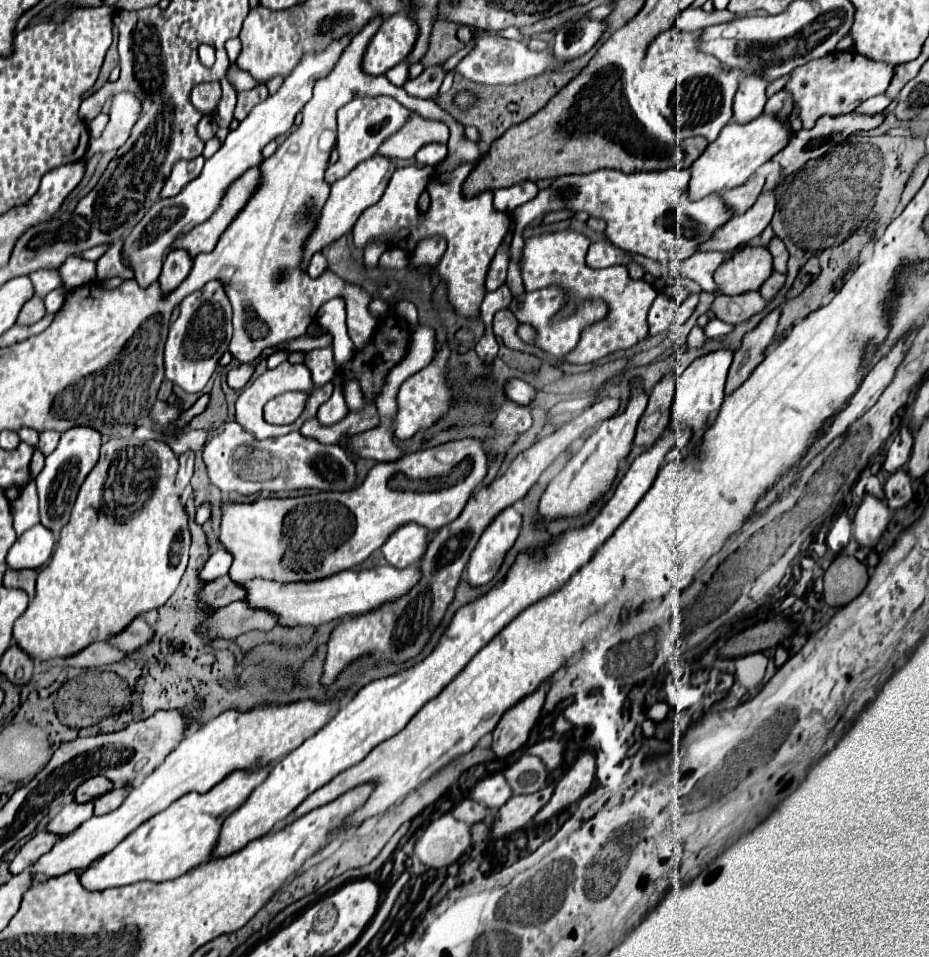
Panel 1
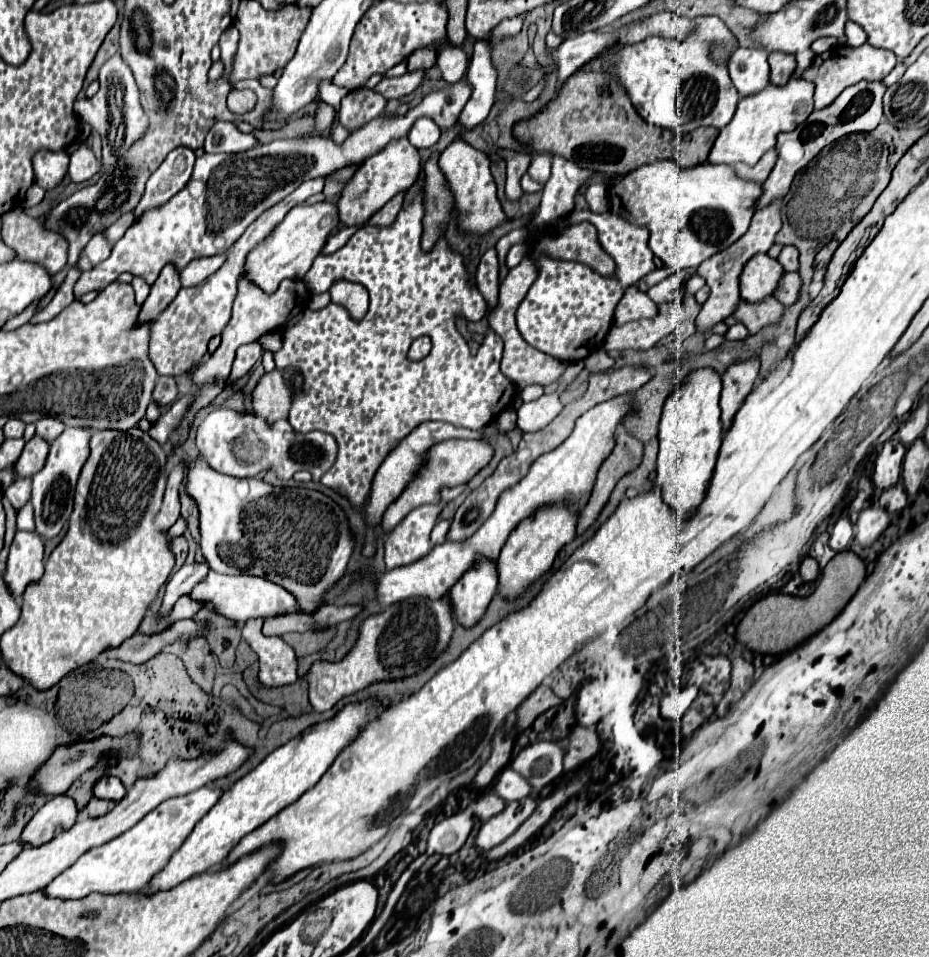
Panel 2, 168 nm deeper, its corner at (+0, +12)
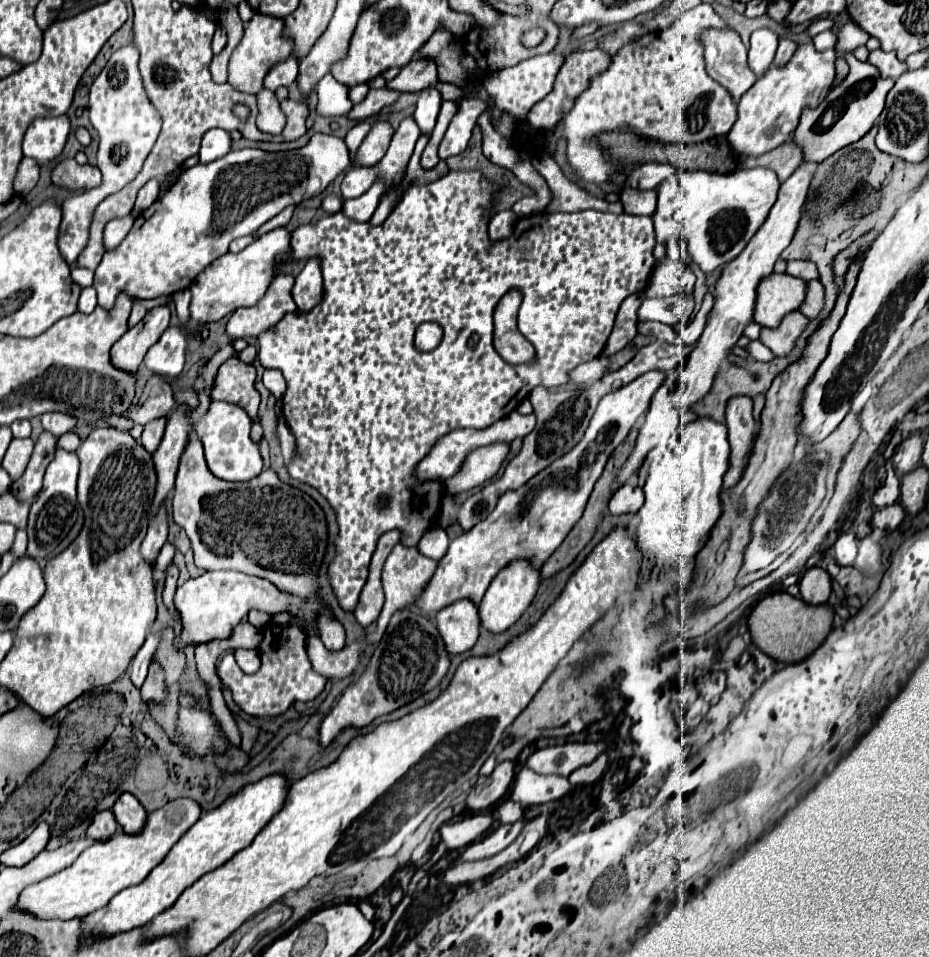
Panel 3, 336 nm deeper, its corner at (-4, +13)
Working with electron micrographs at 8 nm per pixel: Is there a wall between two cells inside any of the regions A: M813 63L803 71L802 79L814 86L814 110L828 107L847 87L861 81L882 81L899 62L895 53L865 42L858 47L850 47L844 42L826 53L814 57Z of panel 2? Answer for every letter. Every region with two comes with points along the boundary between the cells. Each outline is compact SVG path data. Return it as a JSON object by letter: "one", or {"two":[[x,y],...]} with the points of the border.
{"A":"one"}

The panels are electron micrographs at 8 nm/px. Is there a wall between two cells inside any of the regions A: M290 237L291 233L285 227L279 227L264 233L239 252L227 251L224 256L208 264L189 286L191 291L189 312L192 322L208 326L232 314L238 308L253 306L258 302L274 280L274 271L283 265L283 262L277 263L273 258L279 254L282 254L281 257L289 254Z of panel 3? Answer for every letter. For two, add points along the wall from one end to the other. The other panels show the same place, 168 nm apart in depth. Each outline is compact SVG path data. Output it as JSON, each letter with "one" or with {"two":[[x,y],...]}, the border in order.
{"A":"one"}

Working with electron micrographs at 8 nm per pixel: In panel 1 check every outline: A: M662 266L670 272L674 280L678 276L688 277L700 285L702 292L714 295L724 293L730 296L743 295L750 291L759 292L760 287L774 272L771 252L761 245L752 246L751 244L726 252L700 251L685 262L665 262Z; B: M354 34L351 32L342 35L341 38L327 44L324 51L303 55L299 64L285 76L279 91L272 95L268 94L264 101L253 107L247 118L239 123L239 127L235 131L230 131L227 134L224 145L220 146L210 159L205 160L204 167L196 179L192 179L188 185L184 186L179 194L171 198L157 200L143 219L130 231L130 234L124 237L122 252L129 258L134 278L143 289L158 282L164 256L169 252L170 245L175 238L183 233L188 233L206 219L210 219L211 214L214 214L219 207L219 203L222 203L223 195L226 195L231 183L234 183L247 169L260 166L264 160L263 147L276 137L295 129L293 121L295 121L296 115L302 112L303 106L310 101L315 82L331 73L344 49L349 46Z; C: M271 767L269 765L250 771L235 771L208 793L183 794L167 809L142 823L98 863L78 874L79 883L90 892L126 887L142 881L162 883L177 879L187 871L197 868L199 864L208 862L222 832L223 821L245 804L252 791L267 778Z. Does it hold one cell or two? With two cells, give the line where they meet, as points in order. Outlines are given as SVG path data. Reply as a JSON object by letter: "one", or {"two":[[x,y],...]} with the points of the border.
{"A":{"two":[[736,250],[733,256],[713,273],[713,280],[719,292]]},"B":"one","C":"one"}

